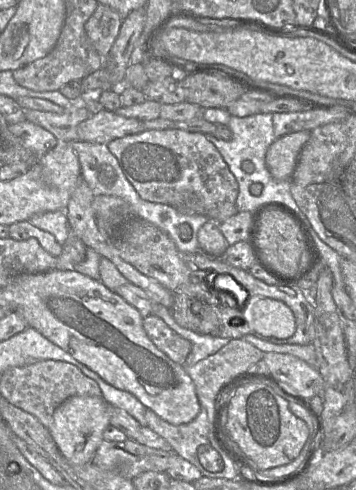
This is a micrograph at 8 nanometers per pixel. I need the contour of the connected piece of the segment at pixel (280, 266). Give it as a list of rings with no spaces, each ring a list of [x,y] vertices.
[[[269,209],[260,217],[257,245],[263,260],[286,277],[299,278],[312,265],[313,255],[300,225],[280,210]]]

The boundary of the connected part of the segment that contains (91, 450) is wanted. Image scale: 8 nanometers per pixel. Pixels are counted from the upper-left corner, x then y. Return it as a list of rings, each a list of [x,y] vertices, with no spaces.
[[[72,396],[54,411],[48,430],[58,450],[71,466],[81,466],[92,460],[104,440],[105,429],[111,425],[110,406],[102,396]]]

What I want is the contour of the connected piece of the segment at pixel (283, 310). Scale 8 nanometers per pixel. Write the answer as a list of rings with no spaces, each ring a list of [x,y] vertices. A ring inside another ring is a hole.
[[[262,297],[250,298],[243,308],[244,321],[267,341],[268,338],[286,339],[294,335],[296,323],[294,315],[283,302]]]

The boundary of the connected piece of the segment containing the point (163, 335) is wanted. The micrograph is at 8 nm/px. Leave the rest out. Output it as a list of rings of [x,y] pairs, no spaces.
[[[148,315],[143,318],[143,328],[155,346],[173,362],[185,363],[191,352],[191,343],[175,333],[160,317]]]

